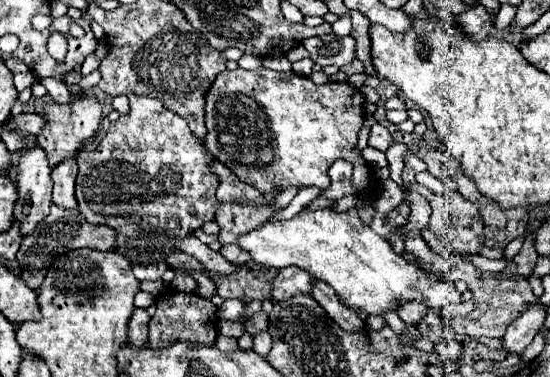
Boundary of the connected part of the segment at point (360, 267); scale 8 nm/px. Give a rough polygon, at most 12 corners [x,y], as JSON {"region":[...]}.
{"region":[[356,208],[303,210],[237,244],[297,266],[345,306],[383,316],[405,302],[463,302],[363,226]]}

